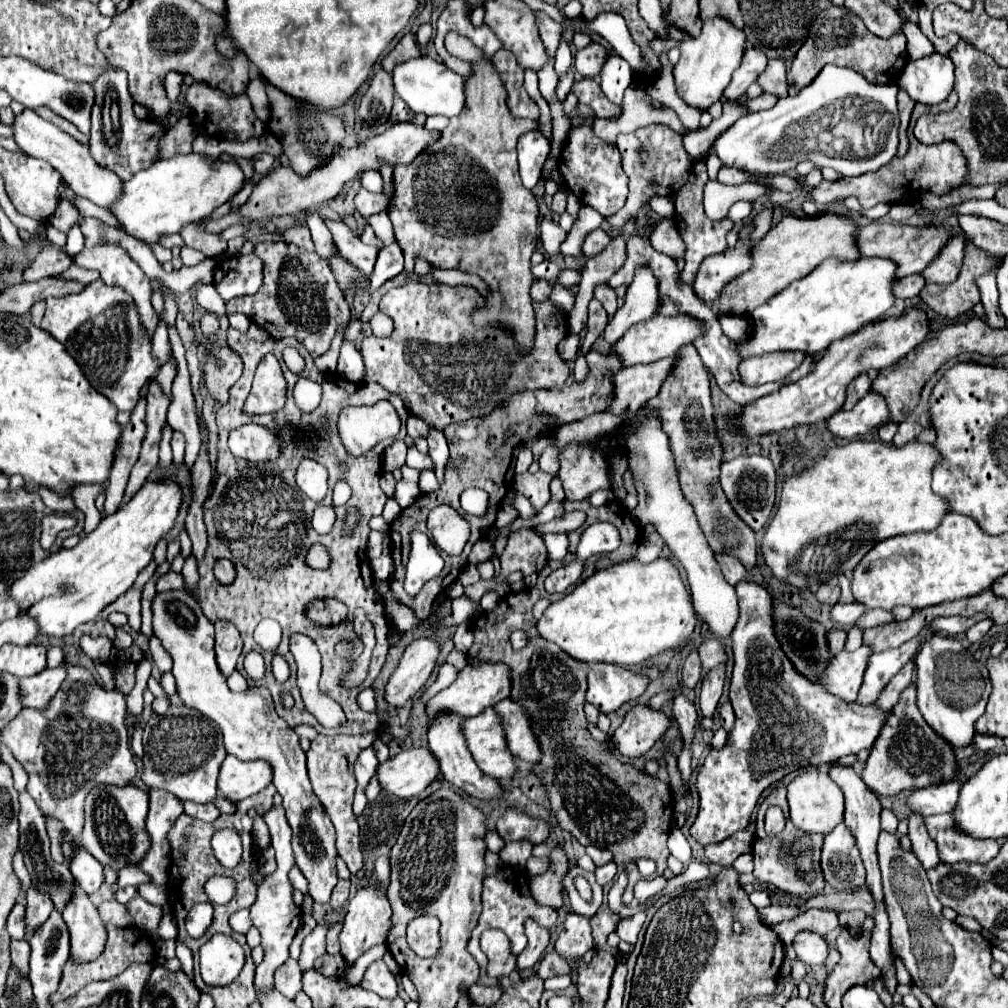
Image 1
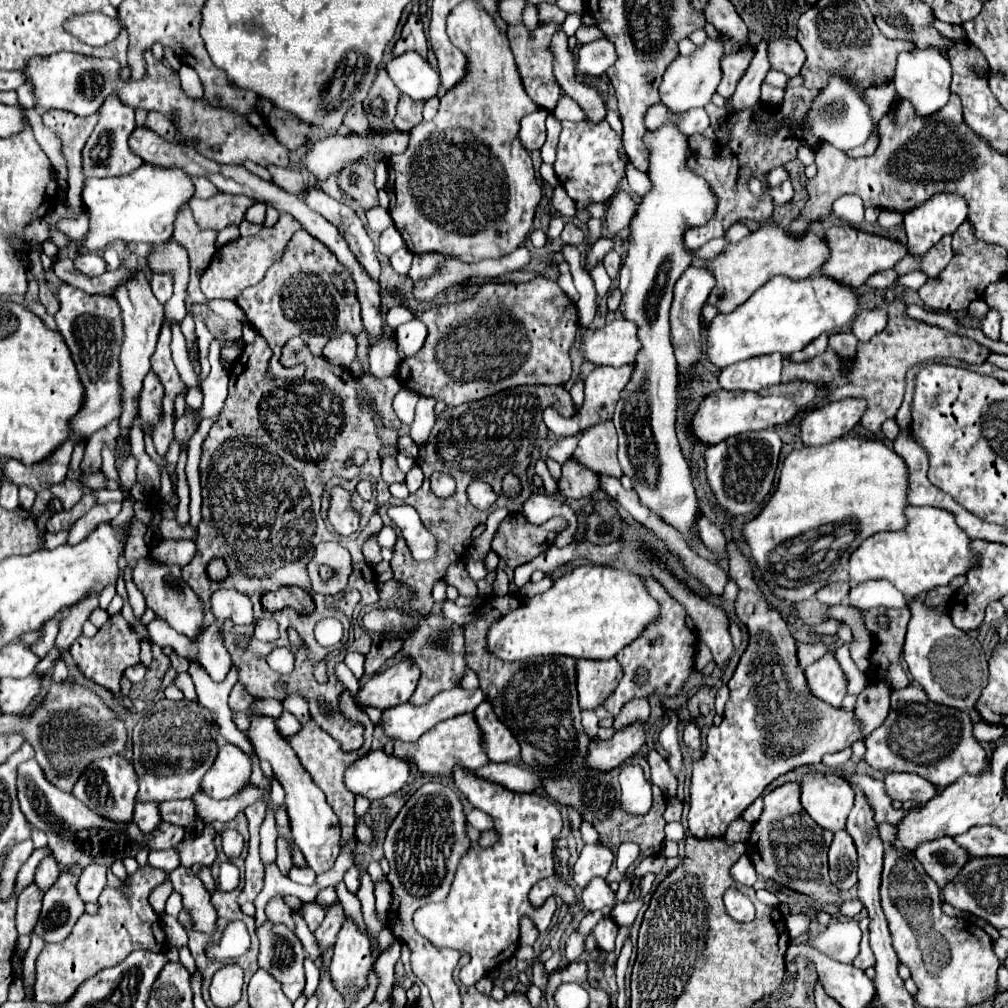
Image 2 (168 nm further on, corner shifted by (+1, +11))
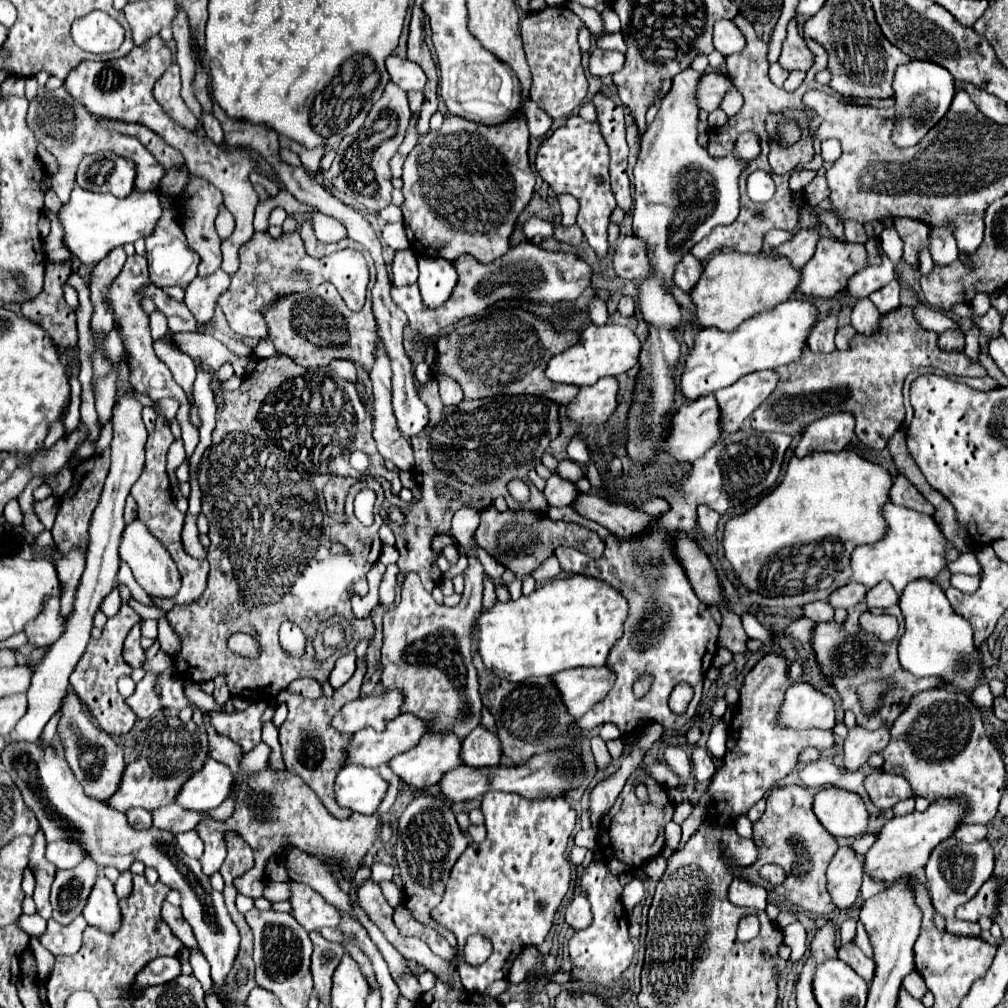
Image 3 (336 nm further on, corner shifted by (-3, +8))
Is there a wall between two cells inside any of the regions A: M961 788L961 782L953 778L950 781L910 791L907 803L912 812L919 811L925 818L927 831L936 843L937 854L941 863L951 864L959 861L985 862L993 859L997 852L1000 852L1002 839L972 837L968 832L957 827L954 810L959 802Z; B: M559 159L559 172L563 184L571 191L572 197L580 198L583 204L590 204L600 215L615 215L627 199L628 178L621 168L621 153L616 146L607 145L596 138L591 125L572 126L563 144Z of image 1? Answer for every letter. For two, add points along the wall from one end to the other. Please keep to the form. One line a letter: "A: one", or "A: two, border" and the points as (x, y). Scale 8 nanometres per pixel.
A: two, border (953, 814), (945, 812), (930, 814), (924, 817)
B: one

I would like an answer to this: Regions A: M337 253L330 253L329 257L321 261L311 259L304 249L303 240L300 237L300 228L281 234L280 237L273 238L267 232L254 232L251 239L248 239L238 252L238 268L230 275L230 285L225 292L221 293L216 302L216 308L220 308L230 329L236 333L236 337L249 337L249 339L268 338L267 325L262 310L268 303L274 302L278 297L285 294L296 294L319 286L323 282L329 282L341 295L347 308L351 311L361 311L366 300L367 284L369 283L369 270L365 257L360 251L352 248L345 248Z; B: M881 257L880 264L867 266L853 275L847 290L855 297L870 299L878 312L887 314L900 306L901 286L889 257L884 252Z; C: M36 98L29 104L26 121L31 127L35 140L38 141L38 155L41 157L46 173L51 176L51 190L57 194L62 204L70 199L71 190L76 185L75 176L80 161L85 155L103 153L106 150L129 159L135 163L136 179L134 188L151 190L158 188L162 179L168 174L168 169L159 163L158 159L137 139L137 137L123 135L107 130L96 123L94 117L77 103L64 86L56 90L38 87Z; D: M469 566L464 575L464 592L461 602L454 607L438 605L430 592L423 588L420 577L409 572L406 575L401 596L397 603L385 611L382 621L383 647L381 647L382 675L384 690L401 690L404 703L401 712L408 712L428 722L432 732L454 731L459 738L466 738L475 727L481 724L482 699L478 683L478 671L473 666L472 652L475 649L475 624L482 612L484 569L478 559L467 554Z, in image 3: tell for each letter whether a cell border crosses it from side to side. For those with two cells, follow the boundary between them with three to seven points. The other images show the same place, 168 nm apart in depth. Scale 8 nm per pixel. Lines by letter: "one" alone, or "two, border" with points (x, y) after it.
A: one
B: two, border (896, 279), (873, 291), (867, 297)
C: two, border (38, 143), (40, 142), (56, 158), (58, 171), (52, 176)
D: one

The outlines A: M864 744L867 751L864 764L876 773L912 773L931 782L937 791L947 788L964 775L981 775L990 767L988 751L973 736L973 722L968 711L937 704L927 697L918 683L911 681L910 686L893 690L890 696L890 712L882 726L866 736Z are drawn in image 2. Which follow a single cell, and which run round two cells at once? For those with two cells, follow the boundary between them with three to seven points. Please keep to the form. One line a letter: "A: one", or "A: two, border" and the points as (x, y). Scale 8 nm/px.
A: one

